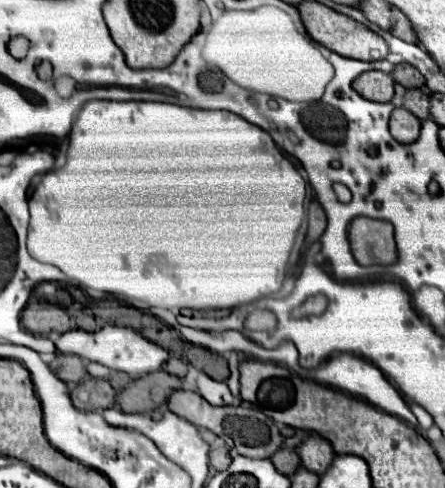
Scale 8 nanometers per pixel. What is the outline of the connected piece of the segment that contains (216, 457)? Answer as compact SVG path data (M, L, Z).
M226 446L210 450L210 464L214 470L226 470L230 466L230 462L232 462L232 458L230 458L230 450Z

